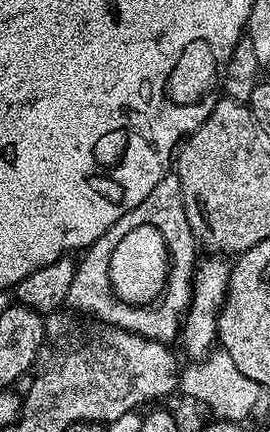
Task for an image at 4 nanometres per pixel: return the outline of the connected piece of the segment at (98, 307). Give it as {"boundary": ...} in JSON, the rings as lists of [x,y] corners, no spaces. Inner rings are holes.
{"boundary":[[[175,173],[165,174],[159,181],[159,185],[155,185],[155,189],[151,189],[151,193],[147,193],[147,197],[143,197],[143,201],[139,205],[135,205],[135,209],[123,213],[123,217],[119,217],[119,221],[115,221],[115,225],[111,225],[107,229],[107,233],[103,233],[92,245],[84,248],[83,254],[80,256],[82,259],[76,260],[77,268],[75,269],[75,277],[71,281],[68,306],[70,308],[73,306],[74,312],[82,311],[82,313],[77,312],[82,316],[89,315],[85,317],[105,315],[101,322],[105,325],[109,325],[113,319],[117,319],[117,309],[121,309],[121,302],[113,294],[113,286],[109,280],[111,253],[115,253],[115,245],[119,245],[119,241],[123,237],[127,237],[127,233],[131,233],[131,229],[139,229],[139,225],[161,227],[162,224],[166,243],[175,245],[175,250],[171,255],[167,297],[162,298],[157,303],[161,311],[155,310],[153,306],[153,315],[137,315],[137,334],[166,345],[176,344],[186,313],[182,311],[181,307],[188,304],[193,297],[193,273],[196,270],[196,261],[199,257],[199,254],[197,255],[199,244],[193,237],[191,225],[187,225],[187,213],[183,209],[183,193],[179,185],[179,177]]]}

